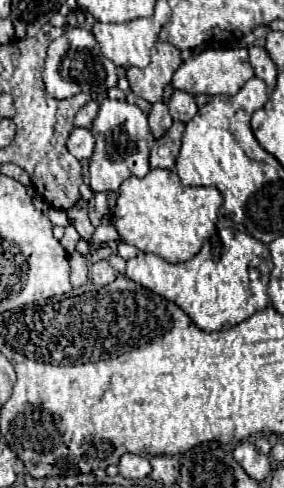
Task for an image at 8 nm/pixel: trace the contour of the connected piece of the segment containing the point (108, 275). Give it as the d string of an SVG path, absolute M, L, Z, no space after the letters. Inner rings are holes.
M107 260L95 262L91 266L91 280L95 286L107 286L115 280L115 268Z

